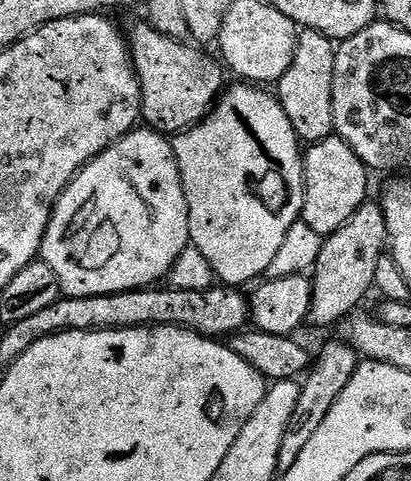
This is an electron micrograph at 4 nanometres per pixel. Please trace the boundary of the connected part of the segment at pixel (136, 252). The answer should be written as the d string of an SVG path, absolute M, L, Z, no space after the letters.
M135 128L133 131L114 142L110 148L99 153L93 161L82 166L80 172L71 181L69 187L58 198L58 204L54 207L54 214L50 217L50 225L46 229L46 238L42 240L41 260L52 267L58 276L58 284L61 292L67 297L102 297L105 293L128 293L131 289L145 289L169 274L170 269L178 257L191 244L190 240L190 212L186 209L186 196L182 190L182 177L178 173L178 163L174 160L174 151L171 142L161 132L153 128Z

